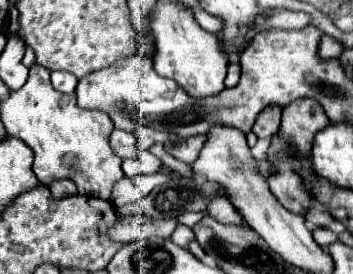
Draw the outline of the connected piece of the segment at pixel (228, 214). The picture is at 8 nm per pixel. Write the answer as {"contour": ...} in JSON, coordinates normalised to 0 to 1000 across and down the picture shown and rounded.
{"contour":[[[603,726],[598,755],[586,763],[598,792],[609,792],[620,814],[643,814],[643,821],[700,821],[688,807],[688,785],[677,785],[677,770],[666,770],[666,755],[654,755],[654,741],[643,726]]]}

